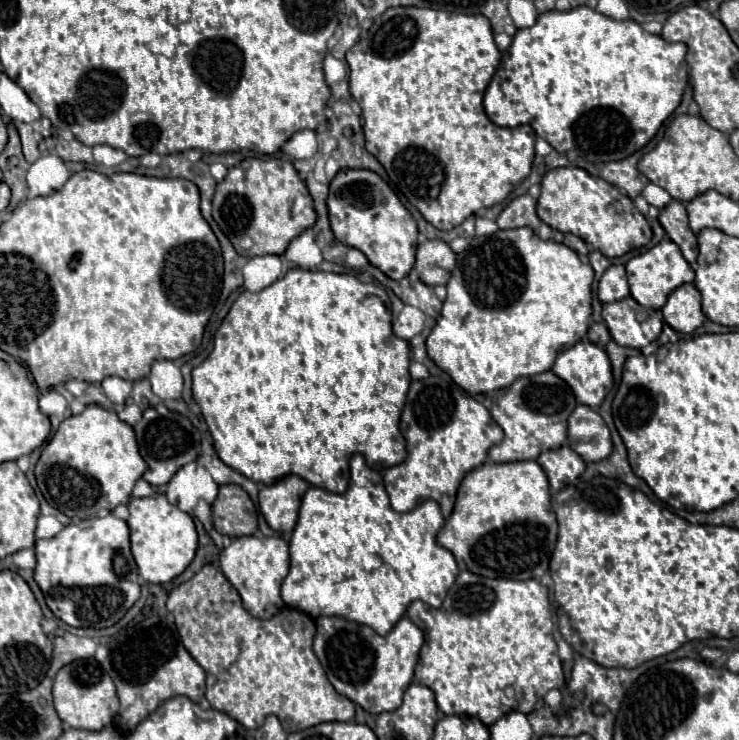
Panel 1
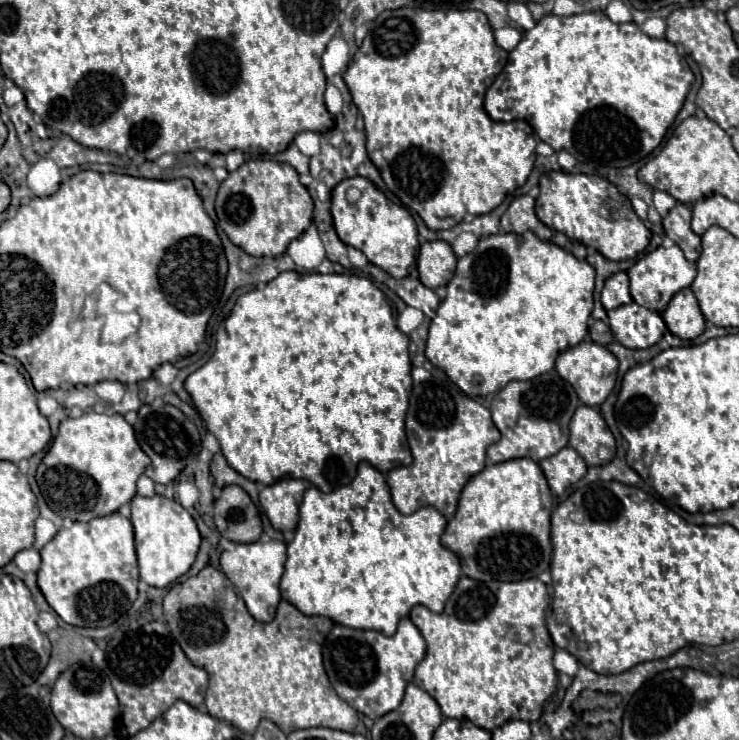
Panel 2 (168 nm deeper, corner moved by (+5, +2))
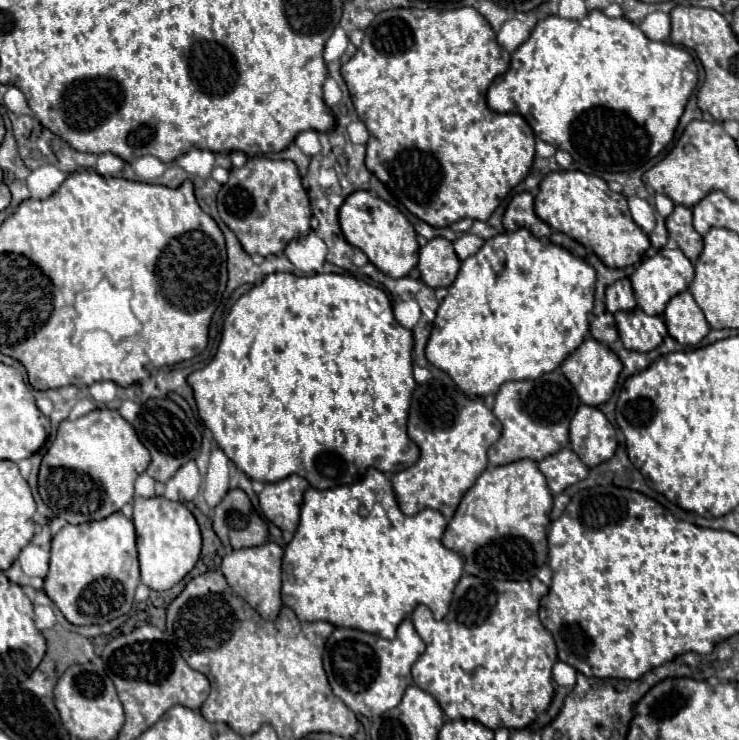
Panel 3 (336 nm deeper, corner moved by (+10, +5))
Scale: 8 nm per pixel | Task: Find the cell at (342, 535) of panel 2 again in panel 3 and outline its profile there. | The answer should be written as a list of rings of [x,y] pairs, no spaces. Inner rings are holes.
[[[370,468],[362,480],[350,486],[330,490],[308,488],[300,526],[284,552],[282,602],[304,622],[324,620],[336,628],[356,628],[390,640],[396,636],[398,624],[418,604],[426,604],[436,620],[442,620],[448,614],[452,592],[462,578],[462,558],[442,546],[444,530],[446,518],[436,510],[426,508],[416,516],[400,512],[392,482],[376,468]],[[360,508],[366,508],[368,514],[360,516]]]

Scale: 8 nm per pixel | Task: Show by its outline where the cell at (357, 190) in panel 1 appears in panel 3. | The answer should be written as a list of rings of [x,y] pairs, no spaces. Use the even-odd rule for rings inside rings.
[[[358,190],[346,198],[346,202],[340,208],[340,226],[346,240],[352,246],[360,248],[378,270],[392,278],[408,276],[410,270],[418,264],[420,246],[416,240],[414,226],[398,208],[390,206],[378,196],[372,196],[370,192]]]

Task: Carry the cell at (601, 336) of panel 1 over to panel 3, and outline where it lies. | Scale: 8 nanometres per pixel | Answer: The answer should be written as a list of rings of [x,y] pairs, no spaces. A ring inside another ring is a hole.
[[[604,312],[596,318],[592,318],[590,322],[590,334],[602,342],[602,344],[612,344],[618,340],[618,328],[616,328],[616,320],[614,320],[614,314],[610,312]]]

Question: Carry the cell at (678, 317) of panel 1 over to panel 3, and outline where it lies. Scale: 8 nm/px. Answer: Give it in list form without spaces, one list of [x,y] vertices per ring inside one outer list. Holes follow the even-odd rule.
[[[688,290],[674,296],[668,302],[664,312],[664,322],[668,334],[684,346],[700,344],[702,338],[710,332],[710,326],[704,320],[704,312],[700,312],[700,306],[694,302]]]

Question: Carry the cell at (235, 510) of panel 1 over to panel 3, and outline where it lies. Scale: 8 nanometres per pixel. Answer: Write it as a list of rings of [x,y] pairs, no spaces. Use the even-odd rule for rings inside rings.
[[[230,490],[214,508],[212,520],[216,536],[230,548],[248,548],[254,544],[260,546],[268,538],[268,526],[260,516],[256,516],[244,490]]]

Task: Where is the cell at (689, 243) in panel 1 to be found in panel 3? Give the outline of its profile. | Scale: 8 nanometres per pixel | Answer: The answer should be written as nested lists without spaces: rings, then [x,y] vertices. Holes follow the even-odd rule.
[[[676,206],[672,216],[666,218],[666,228],[668,228],[668,236],[678,242],[678,246],[686,254],[686,258],[690,258],[694,262],[704,248],[704,240],[692,228],[692,210],[686,206]]]

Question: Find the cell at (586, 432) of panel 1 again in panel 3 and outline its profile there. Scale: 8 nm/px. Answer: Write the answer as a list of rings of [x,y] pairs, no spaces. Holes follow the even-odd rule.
[[[582,404],[570,422],[570,446],[588,468],[594,468],[616,452],[614,426],[598,408]]]

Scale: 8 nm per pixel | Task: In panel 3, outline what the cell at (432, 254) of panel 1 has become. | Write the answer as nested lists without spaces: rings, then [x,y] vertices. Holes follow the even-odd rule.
[[[432,238],[426,246],[420,248],[418,270],[424,284],[430,288],[448,288],[460,270],[460,258],[456,256],[452,242],[446,238]]]

